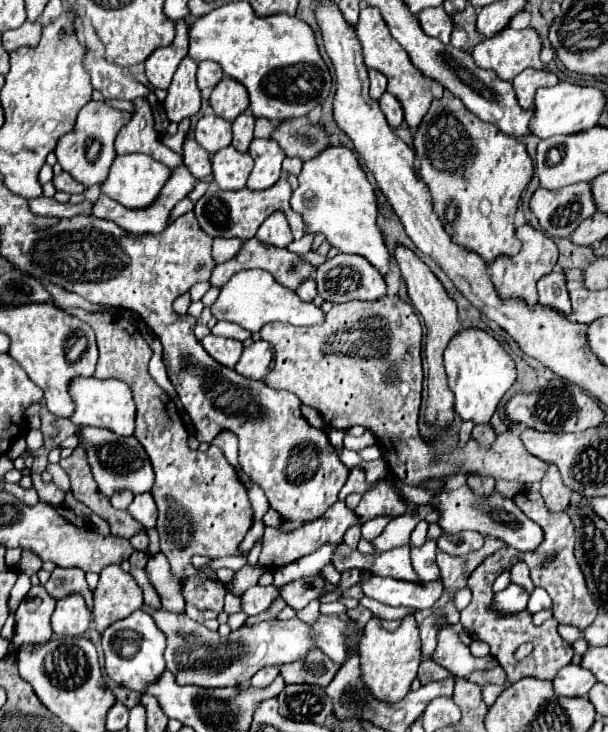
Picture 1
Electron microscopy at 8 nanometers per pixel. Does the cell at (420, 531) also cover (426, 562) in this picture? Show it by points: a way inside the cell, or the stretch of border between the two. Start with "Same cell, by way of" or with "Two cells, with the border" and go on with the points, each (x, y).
Two cells, with the border (411, 546), (422, 547), (427, 542), (427, 539)

